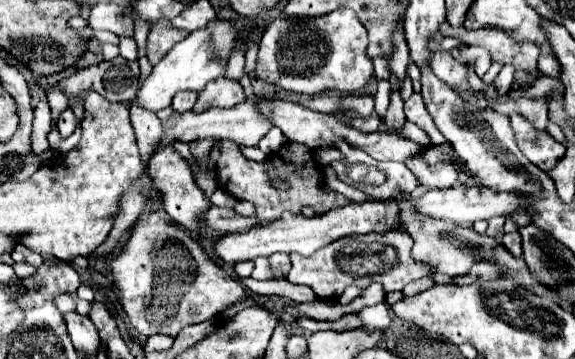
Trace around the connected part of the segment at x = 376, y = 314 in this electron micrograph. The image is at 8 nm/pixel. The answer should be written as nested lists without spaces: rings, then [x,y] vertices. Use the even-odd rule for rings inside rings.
[[[379,302],[375,306],[367,306],[359,312],[359,318],[363,322],[363,328],[365,330],[385,330],[391,322],[391,316],[389,316],[389,308],[385,302]]]

